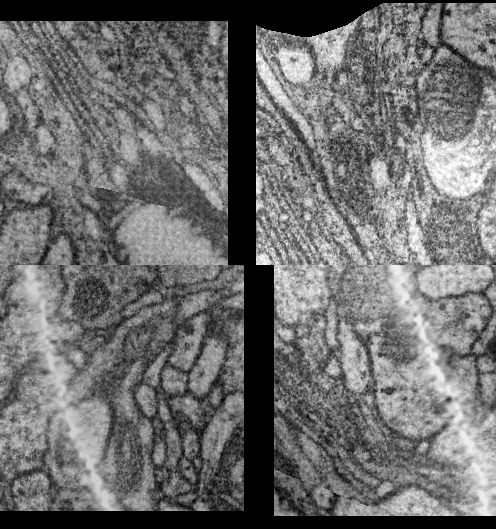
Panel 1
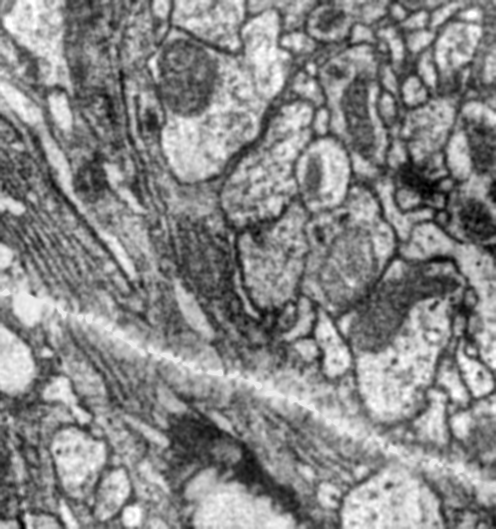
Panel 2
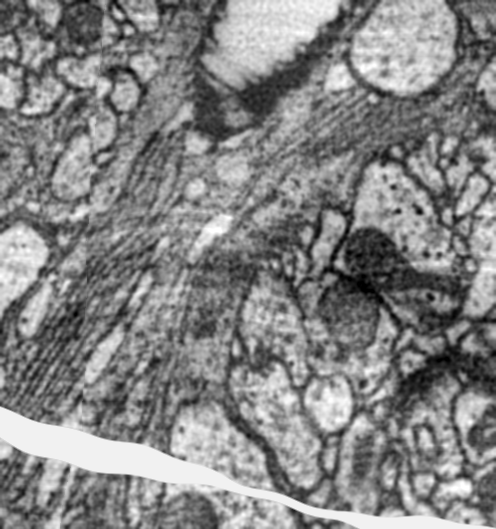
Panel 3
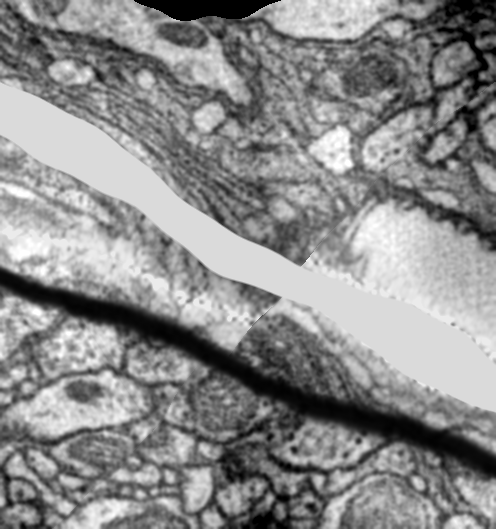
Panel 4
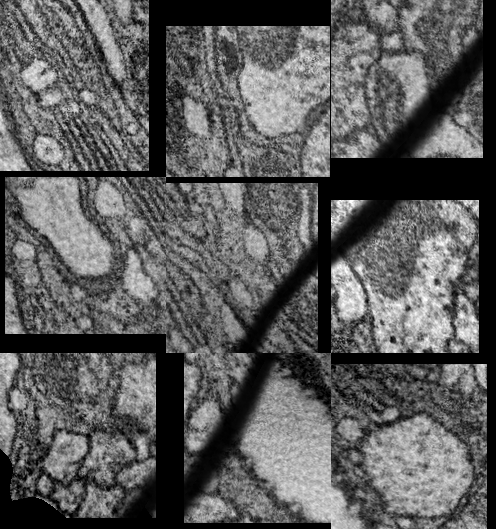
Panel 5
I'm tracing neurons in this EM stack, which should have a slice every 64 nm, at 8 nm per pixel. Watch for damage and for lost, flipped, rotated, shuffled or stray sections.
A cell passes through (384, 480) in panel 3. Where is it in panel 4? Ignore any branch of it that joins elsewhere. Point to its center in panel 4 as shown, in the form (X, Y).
(48, 468)

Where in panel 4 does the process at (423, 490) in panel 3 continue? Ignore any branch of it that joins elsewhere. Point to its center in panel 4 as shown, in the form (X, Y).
(20, 489)

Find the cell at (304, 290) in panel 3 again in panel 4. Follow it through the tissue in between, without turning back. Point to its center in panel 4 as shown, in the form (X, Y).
(220, 398)

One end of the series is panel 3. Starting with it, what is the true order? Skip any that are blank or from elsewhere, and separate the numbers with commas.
3, 2, 5, 1, 4

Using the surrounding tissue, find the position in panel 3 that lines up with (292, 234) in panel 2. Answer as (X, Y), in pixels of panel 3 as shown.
(293, 347)

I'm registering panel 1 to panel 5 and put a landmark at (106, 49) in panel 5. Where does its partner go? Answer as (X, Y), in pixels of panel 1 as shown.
(310, 156)

